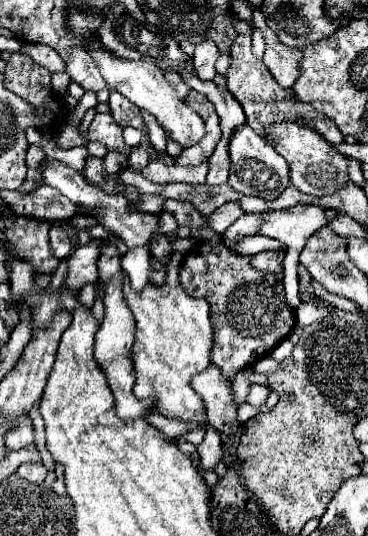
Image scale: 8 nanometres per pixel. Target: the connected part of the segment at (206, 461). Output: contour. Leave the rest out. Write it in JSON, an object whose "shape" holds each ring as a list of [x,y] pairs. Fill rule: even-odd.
{"shape":[[[213,428],[205,430],[205,438],[199,444],[199,456],[201,456],[201,468],[207,472],[215,470],[217,462],[221,460],[221,440]]]}

